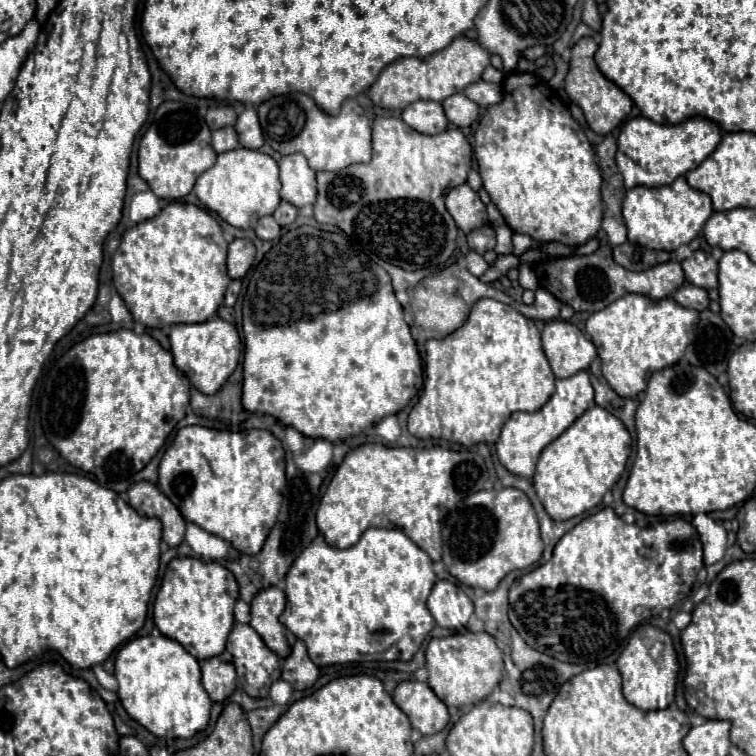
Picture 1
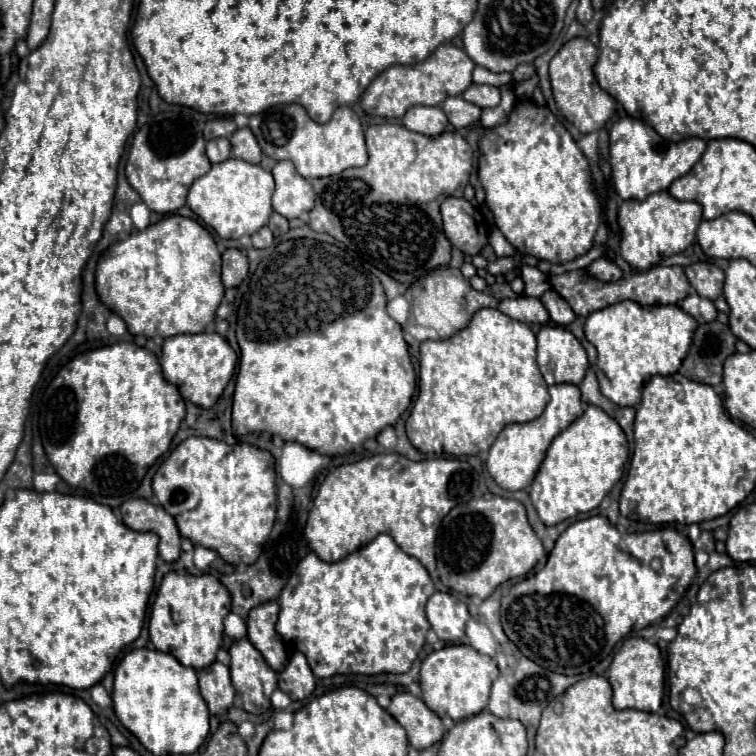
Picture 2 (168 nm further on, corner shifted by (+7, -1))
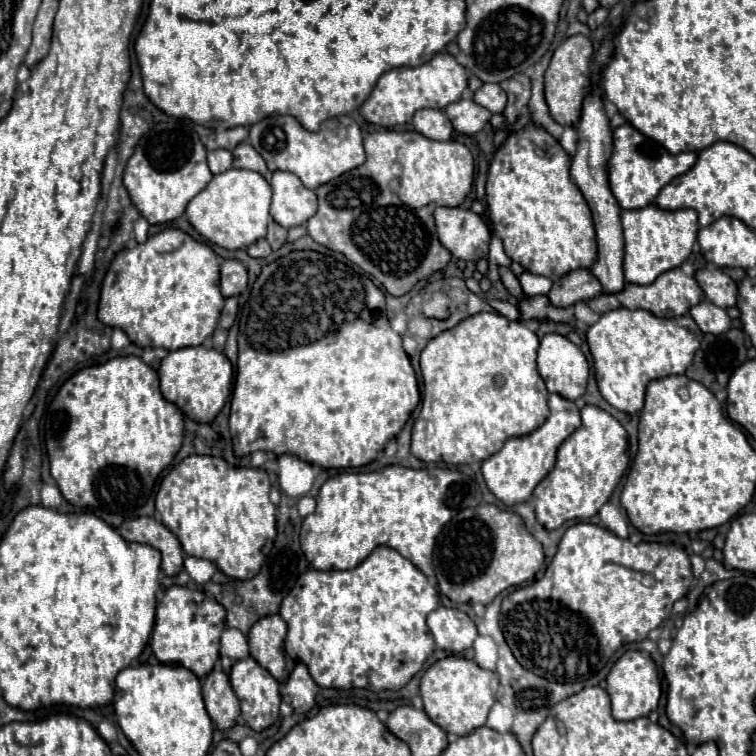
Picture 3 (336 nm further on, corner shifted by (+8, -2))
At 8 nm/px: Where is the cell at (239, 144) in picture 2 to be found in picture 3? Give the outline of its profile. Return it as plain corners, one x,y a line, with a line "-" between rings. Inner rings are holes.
247,141
237,145
237,149
233,149
233,167
257,171
261,175
267,173
267,165
265,165
263,157

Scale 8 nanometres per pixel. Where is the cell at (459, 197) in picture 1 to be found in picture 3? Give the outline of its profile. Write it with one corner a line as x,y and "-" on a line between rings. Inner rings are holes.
437,207
435,209
437,235
453,257
477,261
489,253
491,233
483,219
471,209
463,207

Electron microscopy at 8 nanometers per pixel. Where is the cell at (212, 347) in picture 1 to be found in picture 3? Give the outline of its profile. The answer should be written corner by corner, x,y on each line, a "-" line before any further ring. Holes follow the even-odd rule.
203,345
183,347
177,351
169,351
159,367
161,377
161,393
165,399
179,405
179,409
193,421
209,423
225,405
231,385
233,385
233,367
225,353
217,349
207,349
-
191,405
191,415
189,415

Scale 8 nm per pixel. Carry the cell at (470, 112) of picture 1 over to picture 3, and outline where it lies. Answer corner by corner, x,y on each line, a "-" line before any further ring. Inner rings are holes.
463,97
455,103
449,103
445,107
445,113
447,113
449,121
453,123
453,127
465,135
473,135
473,133
481,131
487,125
487,121
491,119
491,111
477,105
469,97

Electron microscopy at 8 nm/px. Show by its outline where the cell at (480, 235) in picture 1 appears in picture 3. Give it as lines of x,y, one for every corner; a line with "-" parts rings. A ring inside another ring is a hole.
499,267
499,277
503,281
503,285
509,289
511,295
515,295
517,299
523,297
523,291
521,291
521,285
519,285
519,279
517,275
509,269
509,267

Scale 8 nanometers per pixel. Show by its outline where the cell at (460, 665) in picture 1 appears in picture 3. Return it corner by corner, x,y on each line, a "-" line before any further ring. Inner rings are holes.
449,655
445,659
435,661
421,677
421,699
425,705
425,713
437,723
443,731
453,735
467,735
473,729
485,725
487,713
495,703
495,689
499,685
497,673
489,669
481,669
475,661

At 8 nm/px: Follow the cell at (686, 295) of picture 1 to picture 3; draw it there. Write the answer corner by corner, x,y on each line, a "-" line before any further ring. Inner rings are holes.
701,301
695,307
691,307
689,315
695,319
695,323
699,325
699,329
703,333
725,333
731,327
731,319
725,313
725,309
709,303
709,301

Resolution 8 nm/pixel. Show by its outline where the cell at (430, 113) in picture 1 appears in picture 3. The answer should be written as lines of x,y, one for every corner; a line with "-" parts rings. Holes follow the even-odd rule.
419,109
413,115
413,129
433,141
447,141
453,133
453,125
443,109

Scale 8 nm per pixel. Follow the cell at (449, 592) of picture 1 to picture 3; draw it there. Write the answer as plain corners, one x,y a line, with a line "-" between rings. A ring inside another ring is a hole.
439,605
435,611
427,615
427,625
433,633
437,647
449,653
465,651
479,635
475,623
469,619
467,613
443,605

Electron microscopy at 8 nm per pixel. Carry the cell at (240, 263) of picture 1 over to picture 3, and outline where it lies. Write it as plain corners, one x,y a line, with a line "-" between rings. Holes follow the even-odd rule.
225,259
221,263
221,293
225,297
239,295
247,287
247,269
237,259

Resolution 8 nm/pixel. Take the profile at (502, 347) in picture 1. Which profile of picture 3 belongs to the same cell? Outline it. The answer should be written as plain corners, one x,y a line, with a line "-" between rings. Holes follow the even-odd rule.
477,313
477,315
467,317
465,321
461,321
457,327
453,327
449,331
443,331
437,337
433,337
425,345
425,349
421,351
421,375
423,375
423,389
425,391
423,391
423,403
421,403
419,417
413,423
411,453
417,459
425,461
425,463
439,463
439,461
443,461
443,463
449,463
449,465
471,465
475,461
485,461
489,455
499,451
505,439
517,437
517,435
527,435
533,429
537,429
549,415
549,409
547,409
549,391
547,391
541,375
537,373
537,365
535,365
537,347
539,347
539,339
537,339
537,335
531,329
527,329
521,321
509,321
507,317
503,317
499,313

